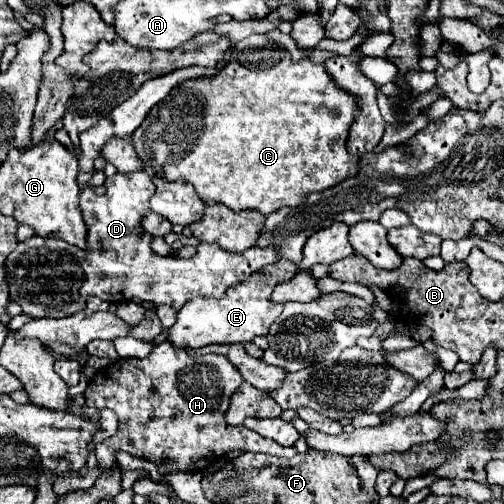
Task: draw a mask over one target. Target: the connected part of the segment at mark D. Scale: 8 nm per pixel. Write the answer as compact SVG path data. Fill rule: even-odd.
M148 172L116 174L106 178L106 194L98 196L92 188L80 194L80 210L88 226L88 250L78 250L72 244L56 238L30 238L16 246L6 260L8 288L12 300L20 302L22 312L34 318L72 316L84 308L90 296L120 304L132 298L152 302L164 328L176 322L178 310L196 296L222 298L226 290L266 264L282 258L272 244L266 248L252 246L242 254L232 254L218 244L200 242L196 254L188 260L180 256L158 256L152 252L152 236L142 232L140 218L150 210L148 200L154 194L152 176Z

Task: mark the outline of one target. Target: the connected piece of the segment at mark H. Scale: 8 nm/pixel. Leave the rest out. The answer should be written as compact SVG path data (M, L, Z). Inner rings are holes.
M170 342L156 344L148 358L122 358L102 370L90 380L84 396L86 406L92 408L110 408L118 414L120 426L114 436L114 452L122 450L132 456L150 460L154 464L168 462L172 472L202 472L212 464L212 458L224 456L232 450L240 452L264 452L270 456L292 458L298 452L294 448L284 448L270 438L262 438L256 432L248 430L246 426L230 426L226 422L226 410L230 408L230 398L242 384L242 374L226 356L218 354L204 354L204 356L190 356L184 348L172 346Z

